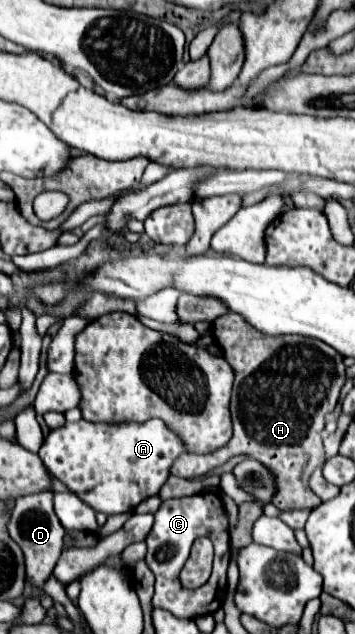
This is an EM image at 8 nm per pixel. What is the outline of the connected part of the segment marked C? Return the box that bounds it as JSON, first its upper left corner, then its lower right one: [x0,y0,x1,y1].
[145,492,231,618]

